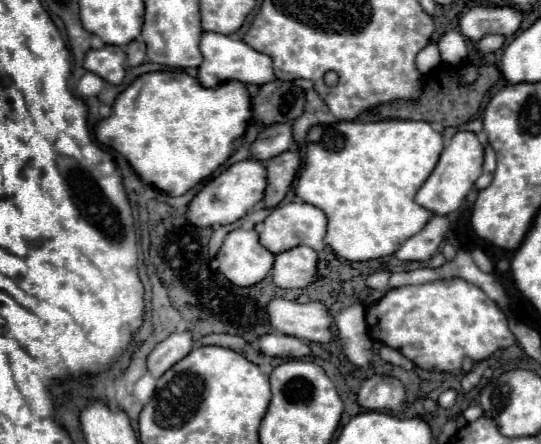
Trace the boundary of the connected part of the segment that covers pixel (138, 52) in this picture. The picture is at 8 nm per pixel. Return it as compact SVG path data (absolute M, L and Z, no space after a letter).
M136 38L132 44L126 46L126 52L128 52L128 64L130 66L140 66L146 58L146 44L140 38Z

